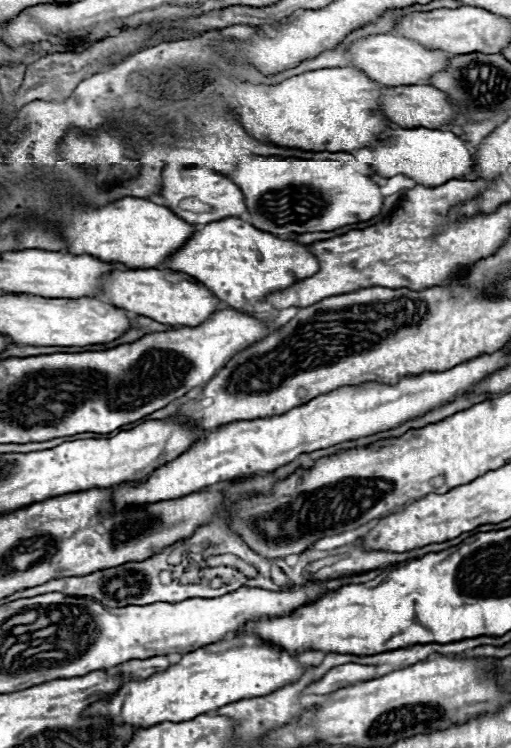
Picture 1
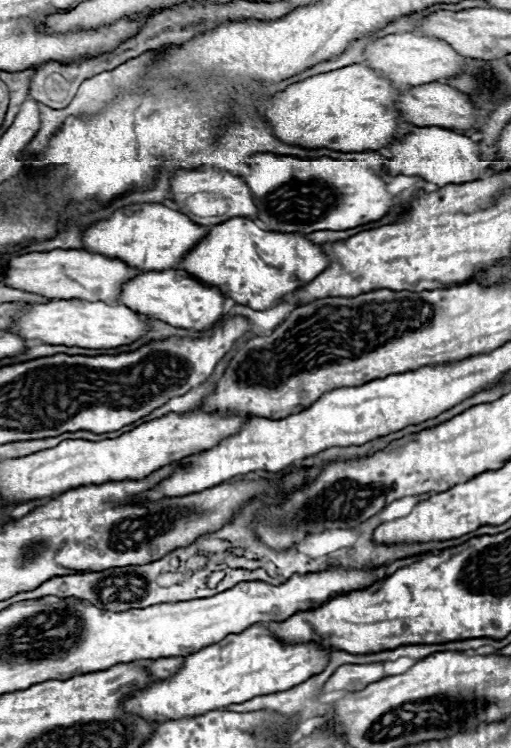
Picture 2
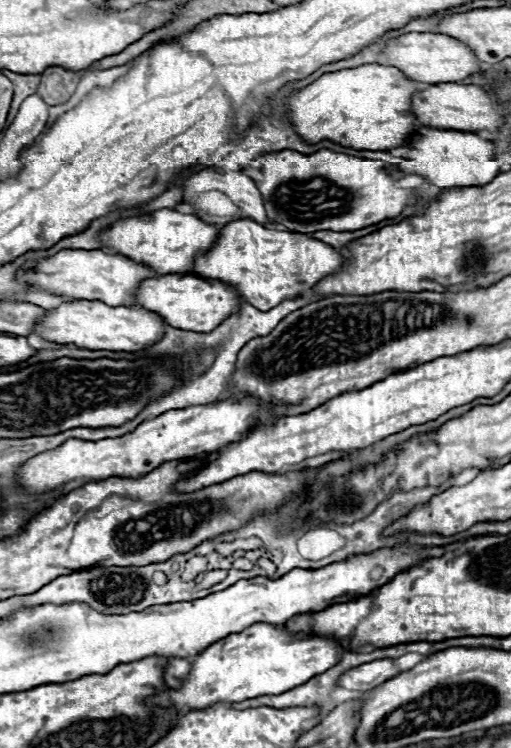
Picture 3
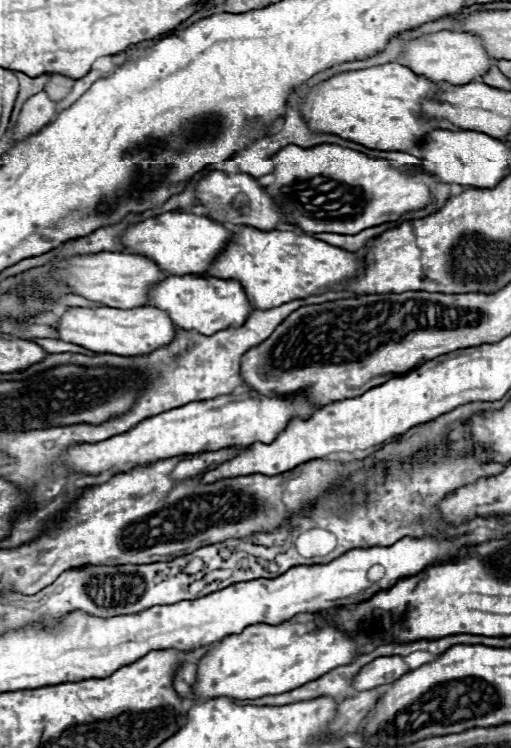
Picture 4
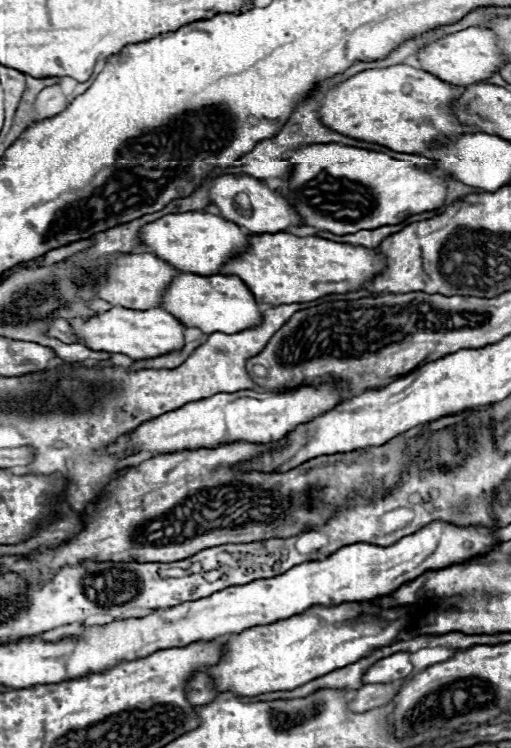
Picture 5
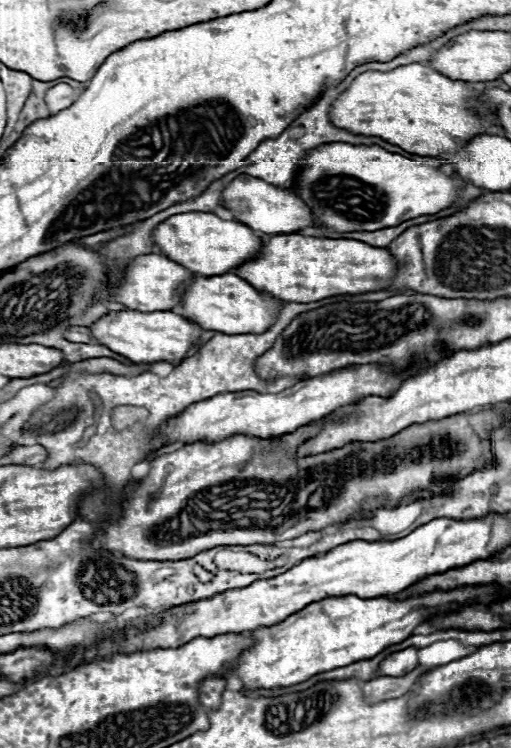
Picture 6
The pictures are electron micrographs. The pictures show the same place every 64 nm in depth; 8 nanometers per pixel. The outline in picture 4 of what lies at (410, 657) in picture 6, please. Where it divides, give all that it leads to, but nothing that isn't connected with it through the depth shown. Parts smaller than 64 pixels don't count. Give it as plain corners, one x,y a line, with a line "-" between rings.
382,656
374,662
366,664
352,680
354,690
372,690
384,684
398,680
402,674
408,672
408,666
402,662
402,656

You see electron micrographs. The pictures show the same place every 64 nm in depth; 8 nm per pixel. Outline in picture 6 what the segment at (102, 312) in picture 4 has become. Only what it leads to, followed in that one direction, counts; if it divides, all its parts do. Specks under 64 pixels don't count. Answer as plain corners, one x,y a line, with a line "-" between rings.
118,310
102,316
90,326
92,338
96,344
114,350
116,354
126,356
132,362
172,362
174,366
182,362
190,346
202,334
202,328
180,314
170,310
156,310
156,312
138,312
138,310

